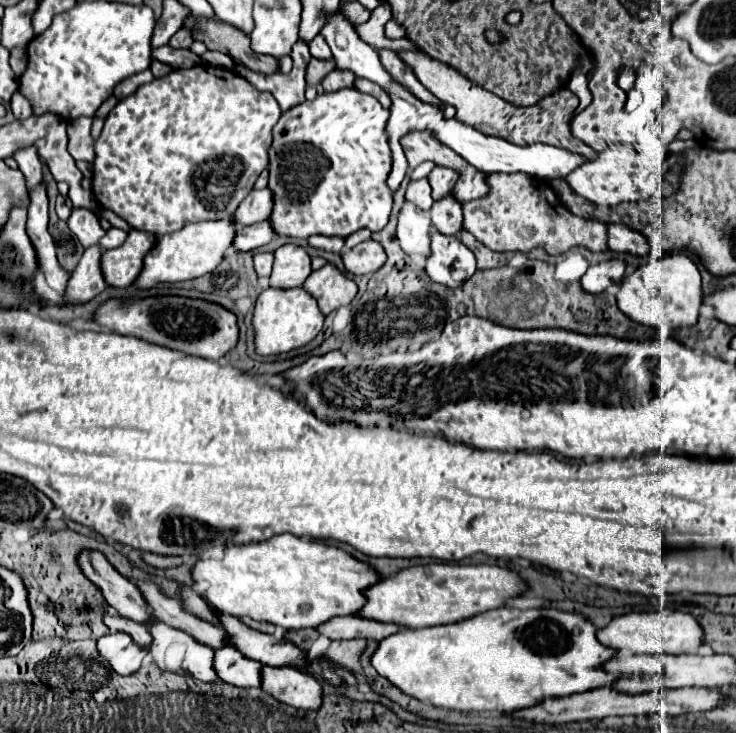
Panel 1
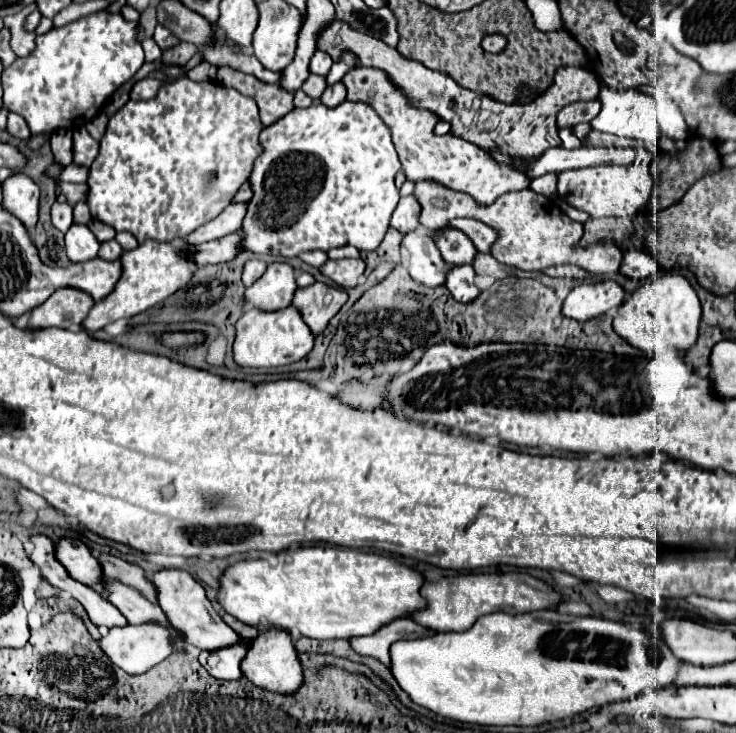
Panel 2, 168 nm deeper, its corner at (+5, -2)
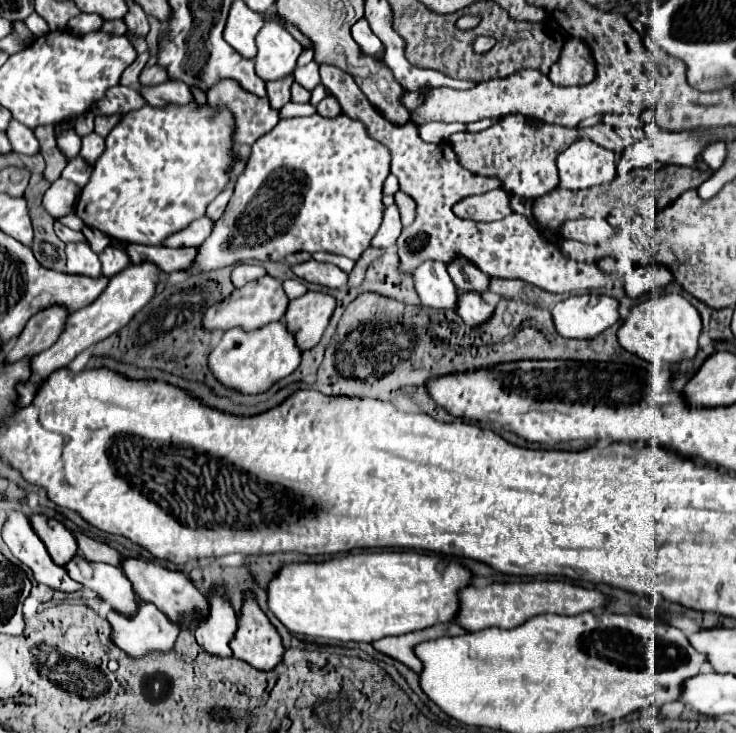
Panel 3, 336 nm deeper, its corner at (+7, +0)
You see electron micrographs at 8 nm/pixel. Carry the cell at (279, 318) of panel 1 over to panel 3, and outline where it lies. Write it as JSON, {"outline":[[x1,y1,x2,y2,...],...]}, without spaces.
{"outline":[[271,322,263,328,247,332,243,328,229,328,217,348,209,356,209,366,213,374,231,388,245,394,257,394,267,390,279,378,289,376,301,364,301,350,293,338,293,332,285,322]]}

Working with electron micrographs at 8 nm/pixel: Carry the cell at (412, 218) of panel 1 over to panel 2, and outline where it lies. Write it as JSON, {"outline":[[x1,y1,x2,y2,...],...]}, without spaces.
{"outline":[[429,232,403,234,403,246,409,252,411,278,427,288,443,286,449,266,443,262]]}

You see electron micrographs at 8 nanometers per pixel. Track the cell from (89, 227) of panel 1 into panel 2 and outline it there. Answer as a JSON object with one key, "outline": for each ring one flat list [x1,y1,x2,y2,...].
{"outline":[[73,224,69,228,69,232,65,234,65,246,67,246,67,258,75,264,97,258,99,252,97,238,87,226,81,224]]}

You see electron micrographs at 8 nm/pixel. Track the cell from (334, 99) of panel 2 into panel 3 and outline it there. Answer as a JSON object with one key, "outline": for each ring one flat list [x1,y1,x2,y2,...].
{"outline":[[327,94,319,104,317,104,317,112,321,116,337,116,341,114,341,106,339,106,339,100,331,94]]}

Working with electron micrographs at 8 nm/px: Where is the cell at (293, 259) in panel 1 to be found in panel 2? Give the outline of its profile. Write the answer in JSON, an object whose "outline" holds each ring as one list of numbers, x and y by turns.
{"outline":[[273,262,265,274,245,290,245,304,263,312,283,310,291,306,295,290,295,270,285,262]]}

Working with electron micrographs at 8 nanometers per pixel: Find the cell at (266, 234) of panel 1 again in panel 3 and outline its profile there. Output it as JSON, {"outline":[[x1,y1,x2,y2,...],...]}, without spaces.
{"outline":[[129,244,127,246,131,262,155,262,163,272,173,270,189,270,199,254,197,248,167,248,167,246,143,246]]}

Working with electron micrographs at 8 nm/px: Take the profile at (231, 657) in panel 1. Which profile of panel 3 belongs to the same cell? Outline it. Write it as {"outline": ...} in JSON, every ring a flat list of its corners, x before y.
{"outline":[[223,590,215,592,209,598,209,602,211,602,209,618,195,628,197,644,211,656,231,658,233,652,229,648,229,642,233,640,233,634,237,632,237,616,233,608,225,602]]}

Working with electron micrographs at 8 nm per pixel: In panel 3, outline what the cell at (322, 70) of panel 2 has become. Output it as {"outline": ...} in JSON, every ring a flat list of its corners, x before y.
{"outline":[[313,60,301,68,295,68,295,82,299,82,305,88,315,88,319,84,319,64]]}

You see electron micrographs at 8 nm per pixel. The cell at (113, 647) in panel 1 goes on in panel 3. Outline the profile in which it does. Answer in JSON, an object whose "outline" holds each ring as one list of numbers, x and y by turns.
{"outline":[[139,602,139,612,137,612,135,618,125,618,125,616,111,610,107,614,107,620,111,624,111,642,133,660,139,660,139,658,145,658,145,656,157,654,157,652,159,654,161,652,171,652,173,646,175,646,177,634,181,630,157,606,153,606,149,602]]}

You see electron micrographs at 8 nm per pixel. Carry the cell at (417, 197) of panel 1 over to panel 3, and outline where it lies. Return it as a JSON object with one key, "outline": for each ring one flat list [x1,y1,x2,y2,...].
{"outline":[[391,204,387,210,385,210,385,216,383,216,383,224,377,232,377,236,373,238,373,246,377,248,389,248,397,242,397,238,401,236,401,218,399,218,399,208,397,204]]}

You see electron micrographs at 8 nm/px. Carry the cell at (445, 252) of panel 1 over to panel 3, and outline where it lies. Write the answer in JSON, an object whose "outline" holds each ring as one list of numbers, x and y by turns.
{"outline":[[467,290,467,292,459,292,457,296,457,314,469,326,477,326,483,324,493,314,493,308,483,300,481,292]]}

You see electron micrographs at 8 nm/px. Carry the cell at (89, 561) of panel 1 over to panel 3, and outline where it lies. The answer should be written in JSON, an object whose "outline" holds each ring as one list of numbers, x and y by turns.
{"outline":[[31,516,29,522,33,524,33,530,41,534,41,540,55,564,65,566,73,556,77,556,77,540,61,522,47,516]]}

